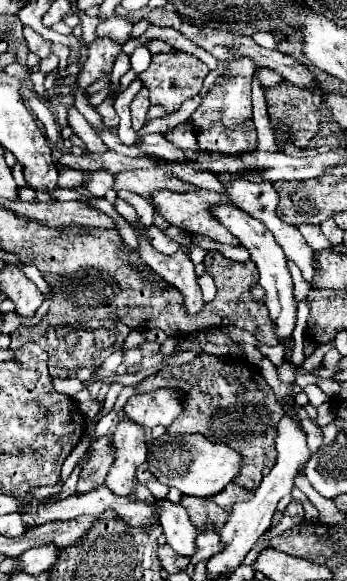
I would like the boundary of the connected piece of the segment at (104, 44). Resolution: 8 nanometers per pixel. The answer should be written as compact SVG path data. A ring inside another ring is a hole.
M98 38L98 40L90 42L88 48L90 48L88 60L86 60L86 64L84 64L84 68L82 68L82 72L78 74L78 80L76 80L78 86L80 86L80 90L82 90L82 94L86 98L90 98L86 94L86 88L90 84L94 84L96 80L100 80L102 76L110 76L112 74L114 60L120 54L122 46L116 44L110 38Z

